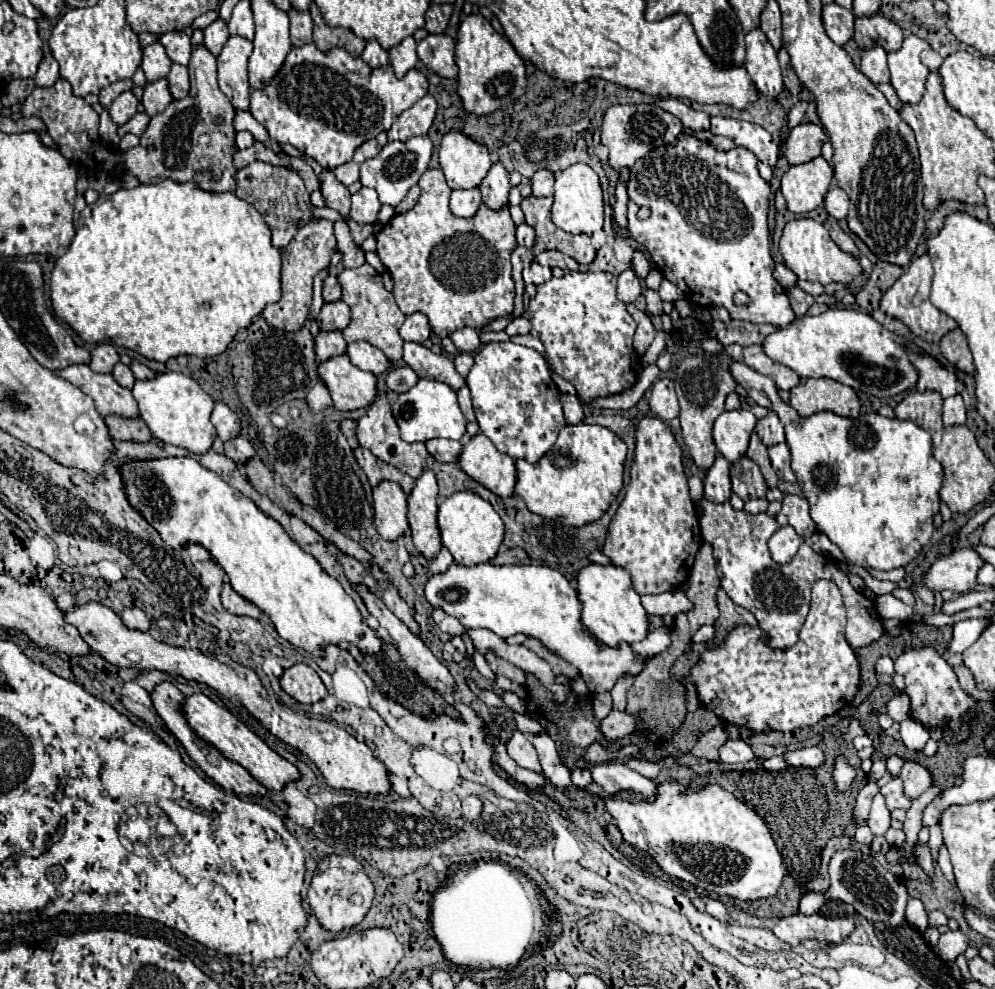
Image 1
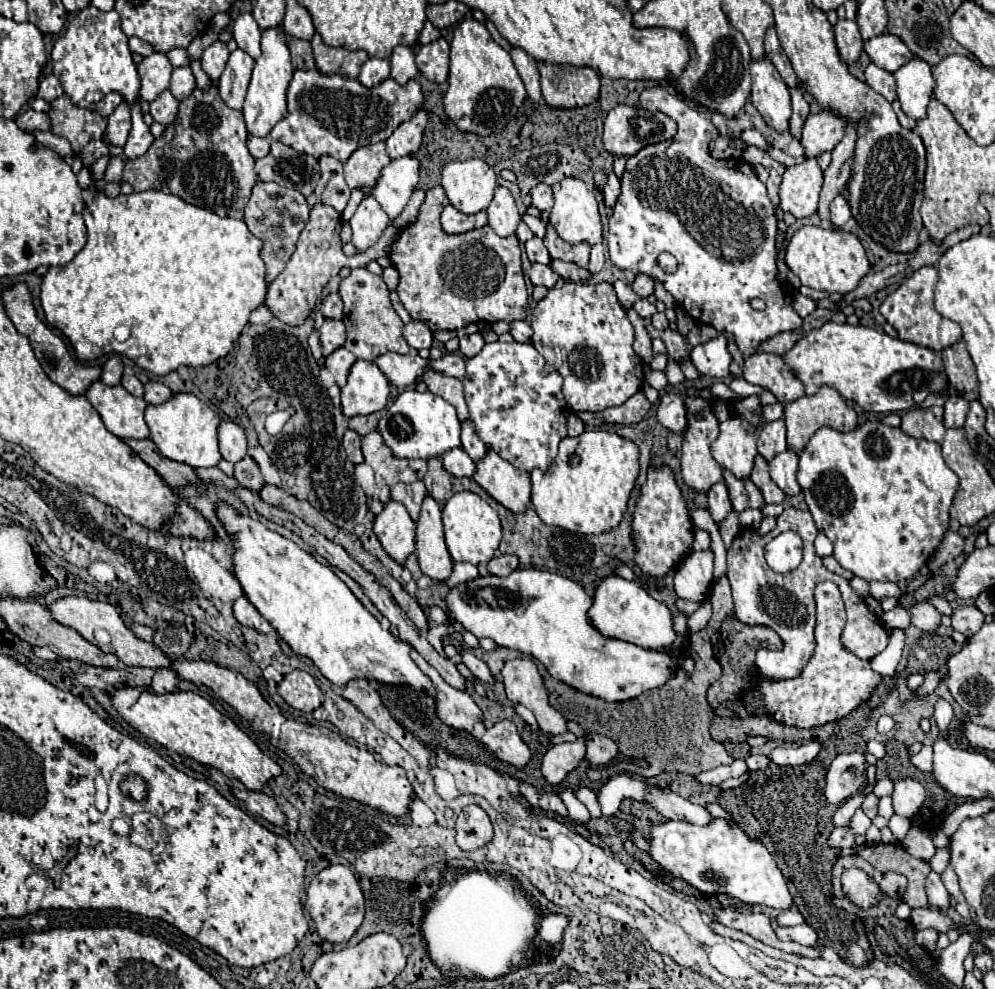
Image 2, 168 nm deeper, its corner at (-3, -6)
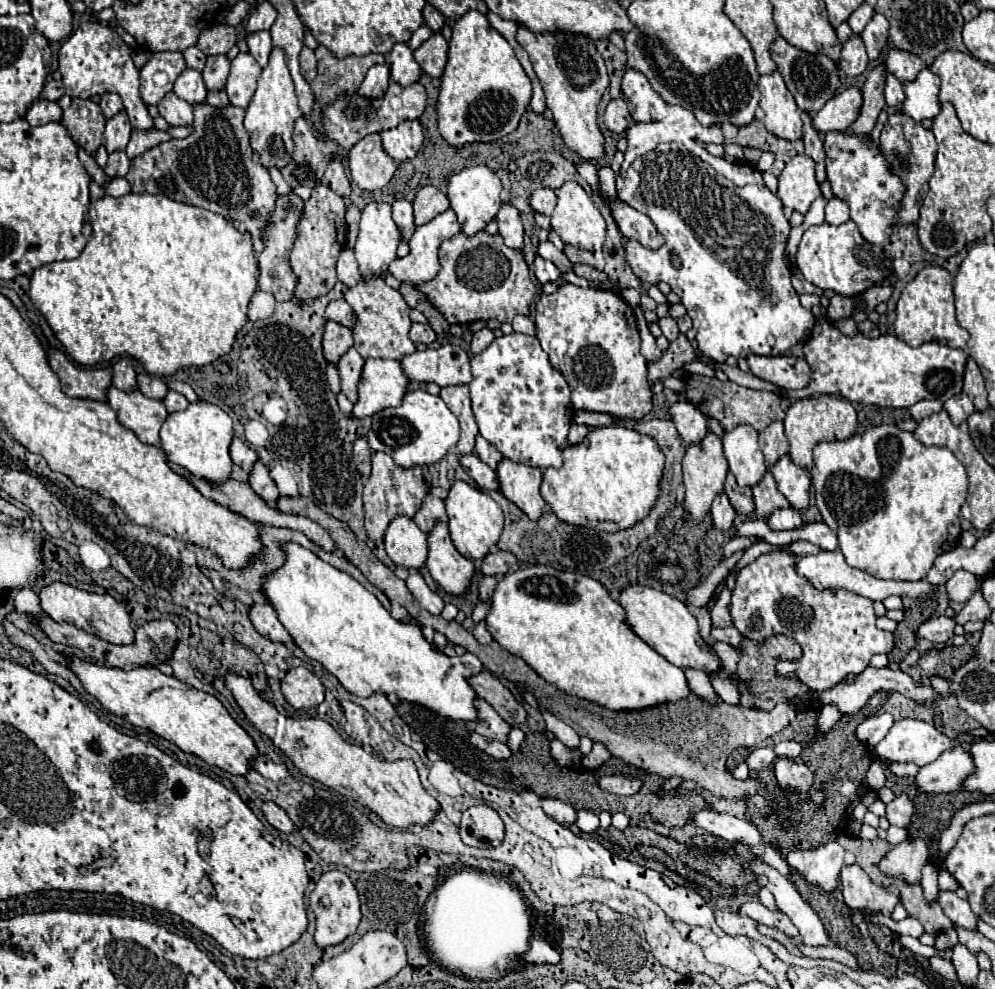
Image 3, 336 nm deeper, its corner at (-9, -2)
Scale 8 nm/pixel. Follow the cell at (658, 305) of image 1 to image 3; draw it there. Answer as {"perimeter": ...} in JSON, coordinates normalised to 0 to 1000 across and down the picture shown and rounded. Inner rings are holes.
{"perimeter":[[[669,320],[669,322],[665,322],[661,328],[663,328],[663,334],[665,334],[665,338],[671,342],[671,346],[677,346],[677,344],[681,342],[683,334],[681,334],[681,330],[679,330],[679,324],[677,324],[677,322]]]}

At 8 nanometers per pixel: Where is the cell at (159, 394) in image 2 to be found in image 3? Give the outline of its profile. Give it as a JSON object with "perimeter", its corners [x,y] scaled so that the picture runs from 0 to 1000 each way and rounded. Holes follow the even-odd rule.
{"perimeter":[[[171,394],[163,406],[165,406],[165,411],[167,411],[167,415],[169,415],[169,417],[185,415],[185,413],[191,408],[183,398],[179,398],[179,396],[175,396],[175,394]]]}

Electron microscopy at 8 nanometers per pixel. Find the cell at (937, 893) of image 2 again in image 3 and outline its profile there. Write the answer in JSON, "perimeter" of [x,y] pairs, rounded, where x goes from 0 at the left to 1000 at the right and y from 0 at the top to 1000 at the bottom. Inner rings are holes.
{"perimeter":[[[945,902],[943,914],[947,916],[949,924],[961,936],[967,936],[967,938],[973,938],[973,940],[981,940],[981,930],[983,928],[979,926],[979,922],[975,920],[975,914],[971,910],[965,910],[959,902]]]}

